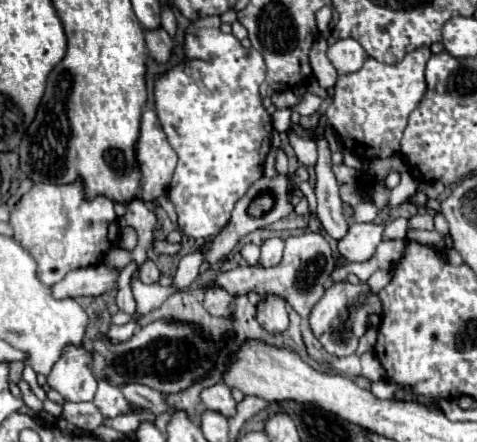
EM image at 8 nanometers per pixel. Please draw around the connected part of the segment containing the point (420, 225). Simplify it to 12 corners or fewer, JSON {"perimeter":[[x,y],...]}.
{"perimeter":[[432,215],[410,217],[410,227],[434,229]]}

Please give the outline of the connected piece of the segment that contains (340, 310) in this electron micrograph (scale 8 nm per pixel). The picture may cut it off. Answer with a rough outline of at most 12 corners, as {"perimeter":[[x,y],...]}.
{"perimeter":[[332,283],[310,329],[336,357],[356,353],[380,297],[366,283]]}

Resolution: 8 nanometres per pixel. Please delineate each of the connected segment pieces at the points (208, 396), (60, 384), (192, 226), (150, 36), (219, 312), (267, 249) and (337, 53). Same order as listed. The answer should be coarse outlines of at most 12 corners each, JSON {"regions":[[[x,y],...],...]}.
{"regions":[[[224,383],[202,389],[206,409],[224,417],[236,413],[236,401]],[[68,345],[46,377],[66,401],[92,401],[92,353]],[[188,27],[154,85],[180,231],[218,235],[262,177],[262,55]],[[162,27],[144,29],[146,47],[158,63],[172,51],[170,35]],[[208,283],[204,307],[214,317],[230,315],[230,295]],[[280,237],[264,241],[260,263],[278,265],[284,251]],[[338,39],[328,59],[338,75],[358,71],[366,51],[356,39]]]}

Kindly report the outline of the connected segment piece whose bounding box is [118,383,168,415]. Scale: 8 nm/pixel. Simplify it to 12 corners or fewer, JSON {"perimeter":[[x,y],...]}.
{"perimeter":[[140,383],[118,389],[130,403],[152,411],[168,409],[158,391]]}

